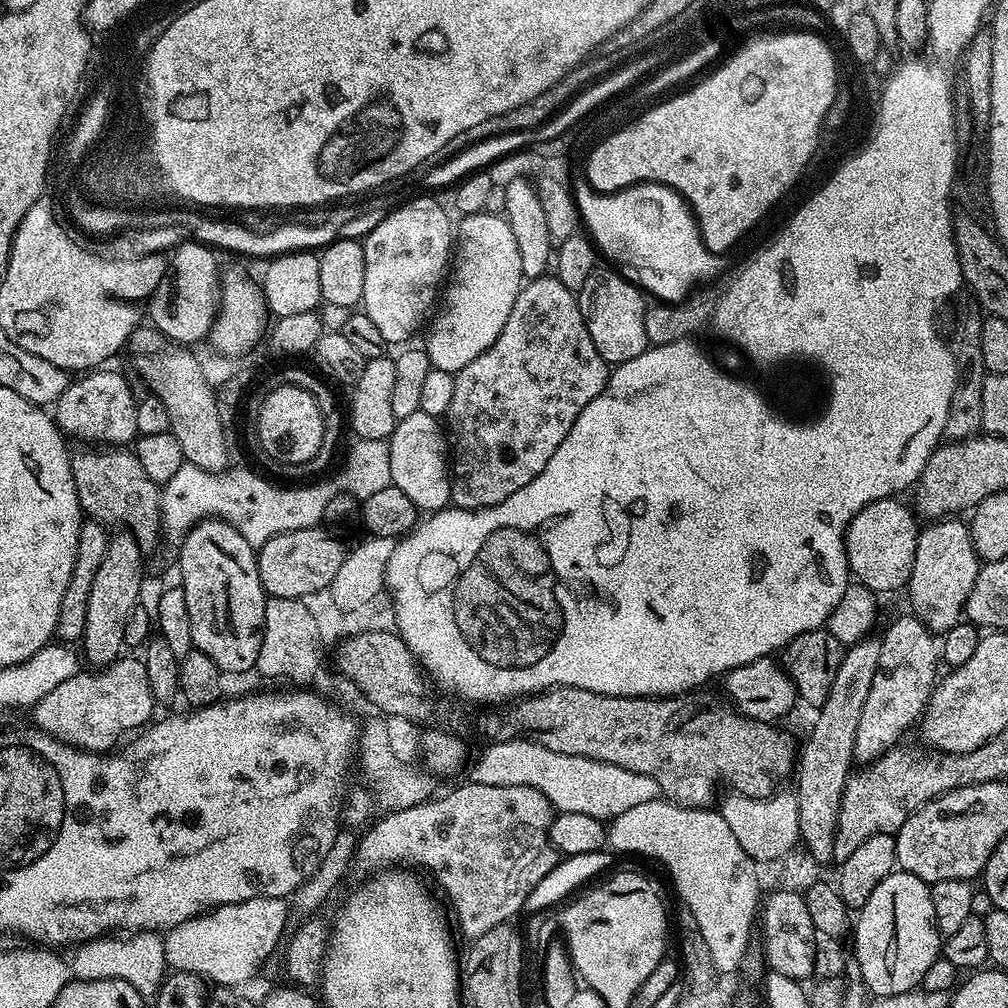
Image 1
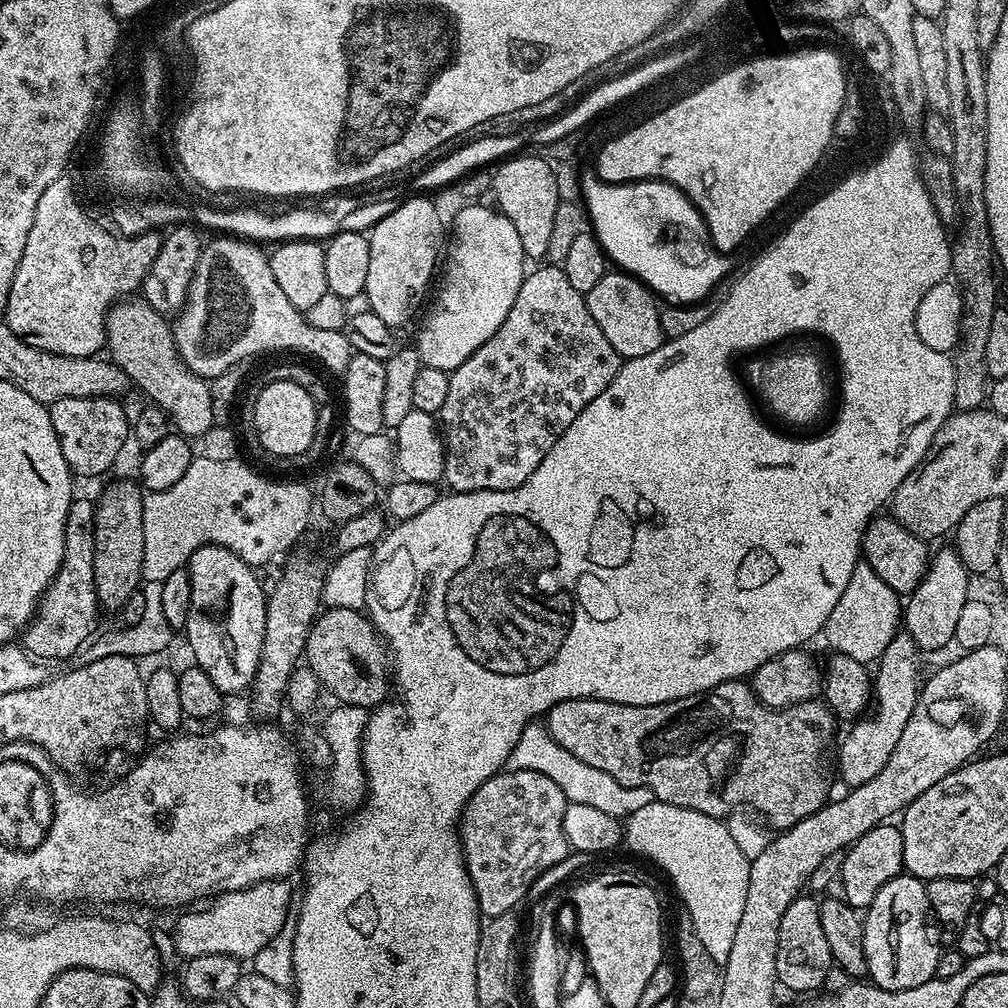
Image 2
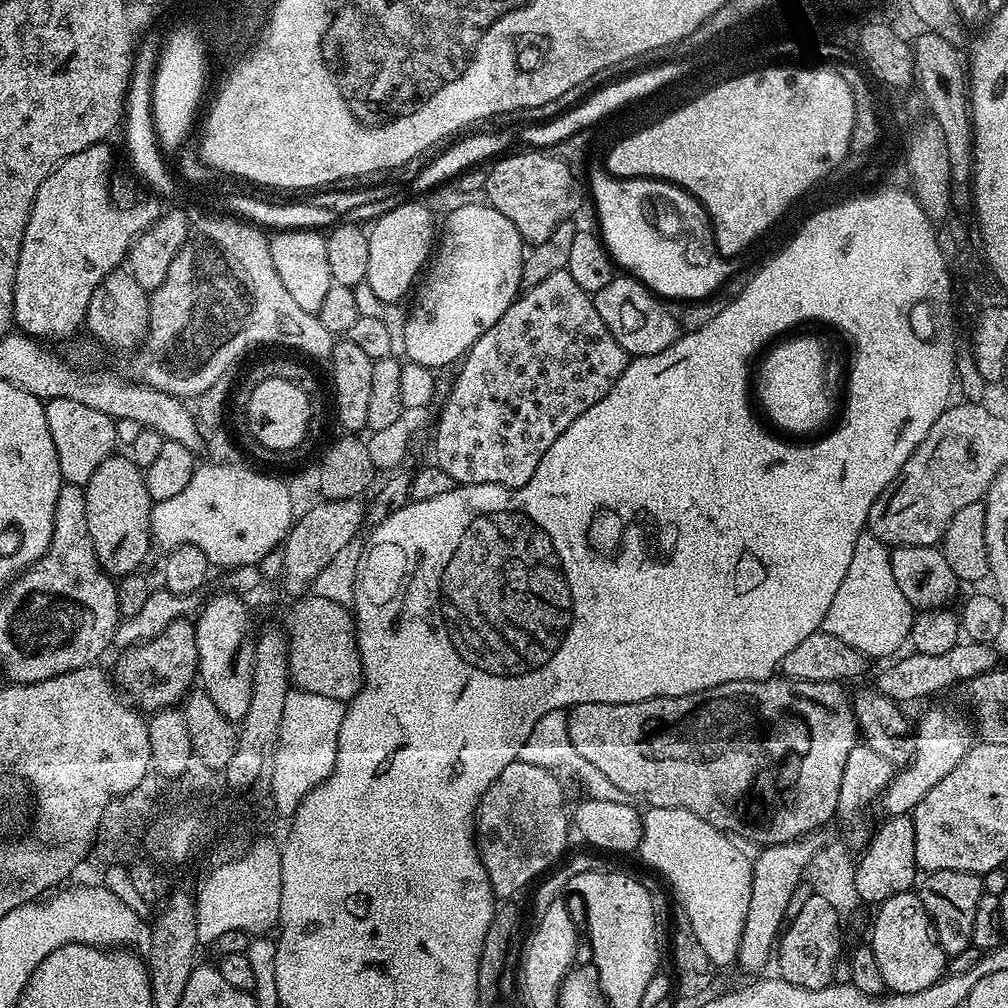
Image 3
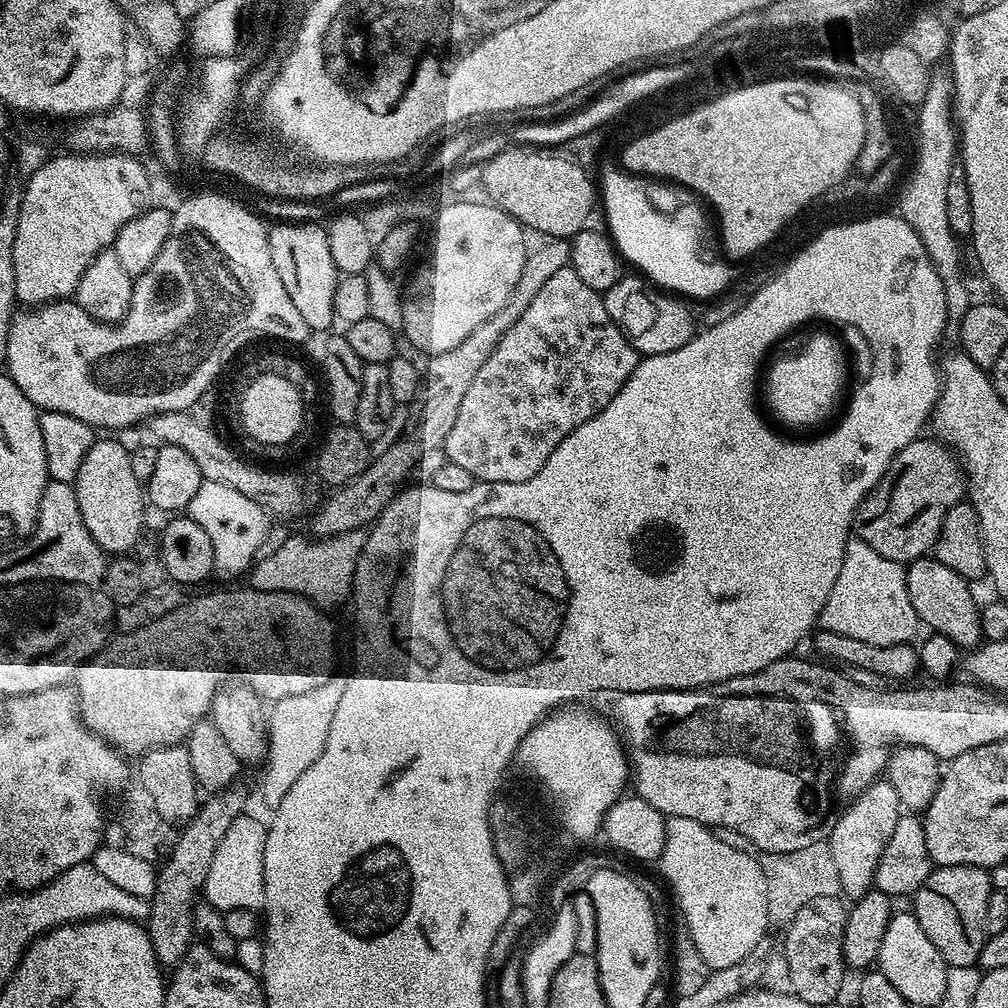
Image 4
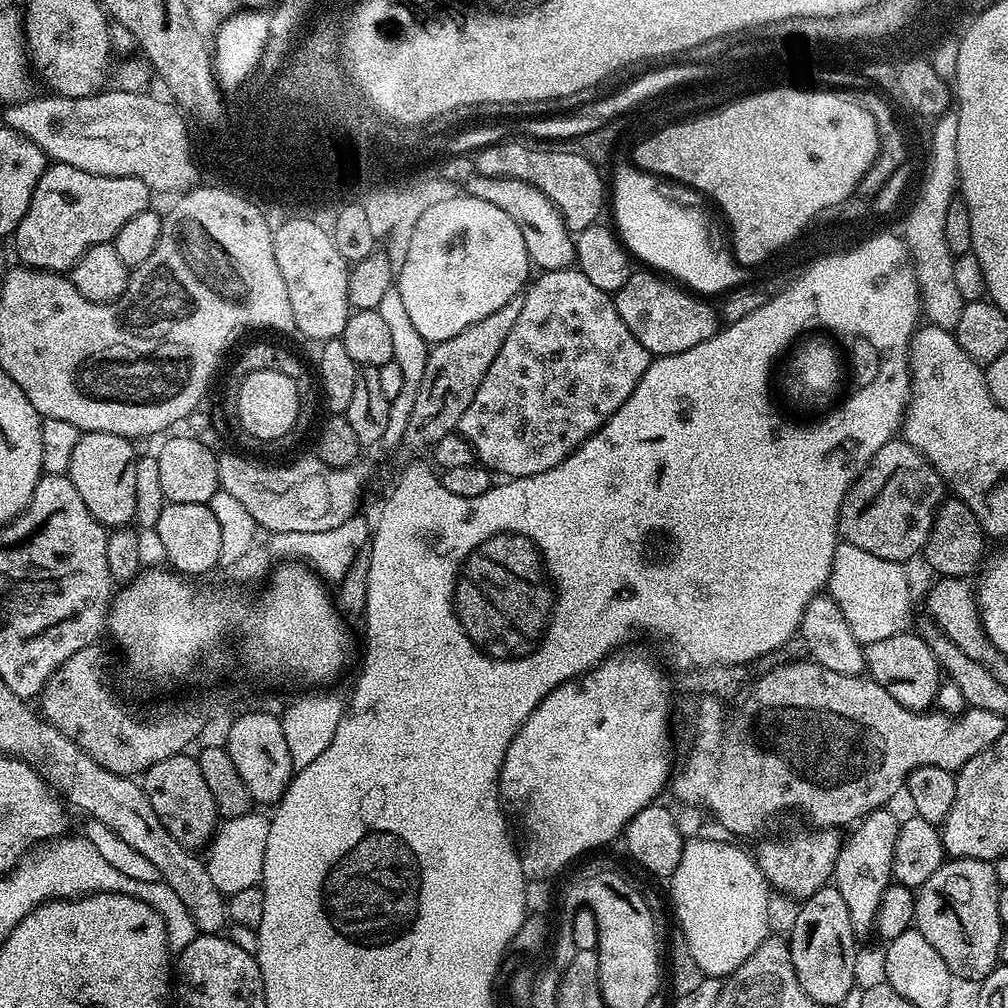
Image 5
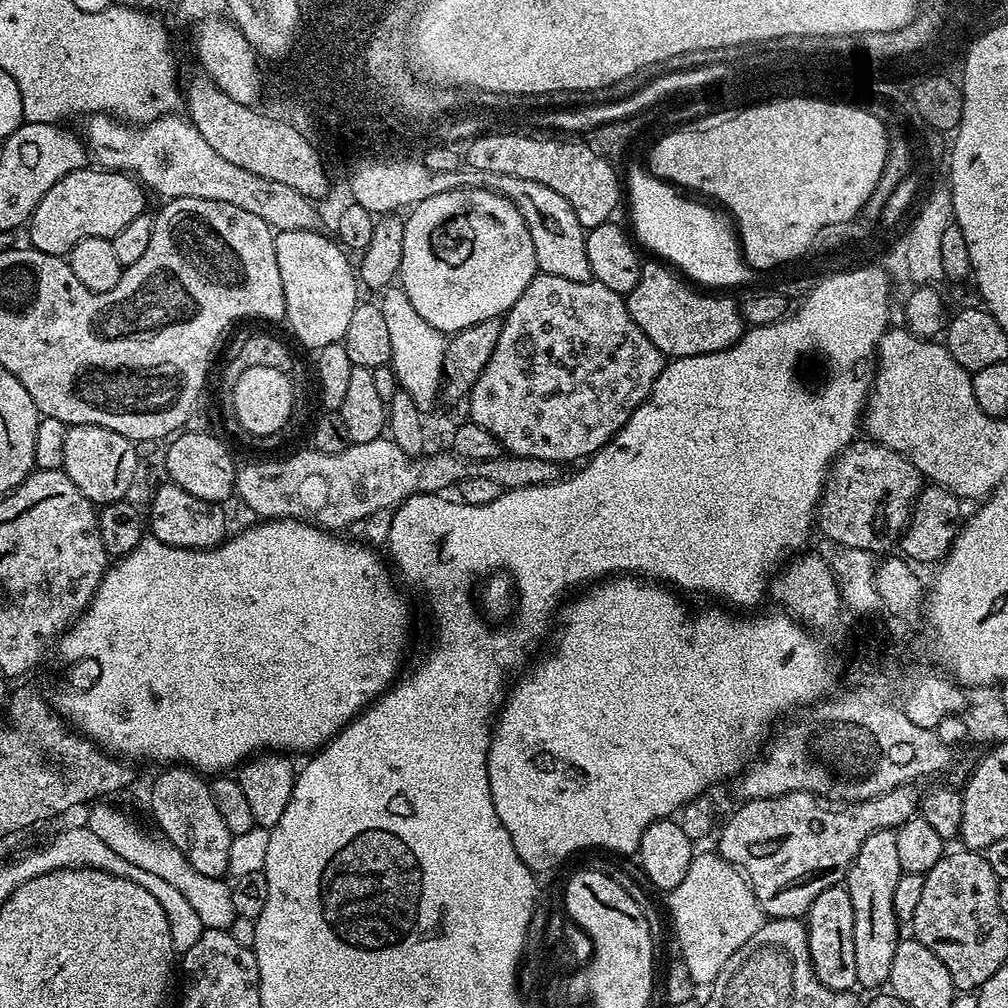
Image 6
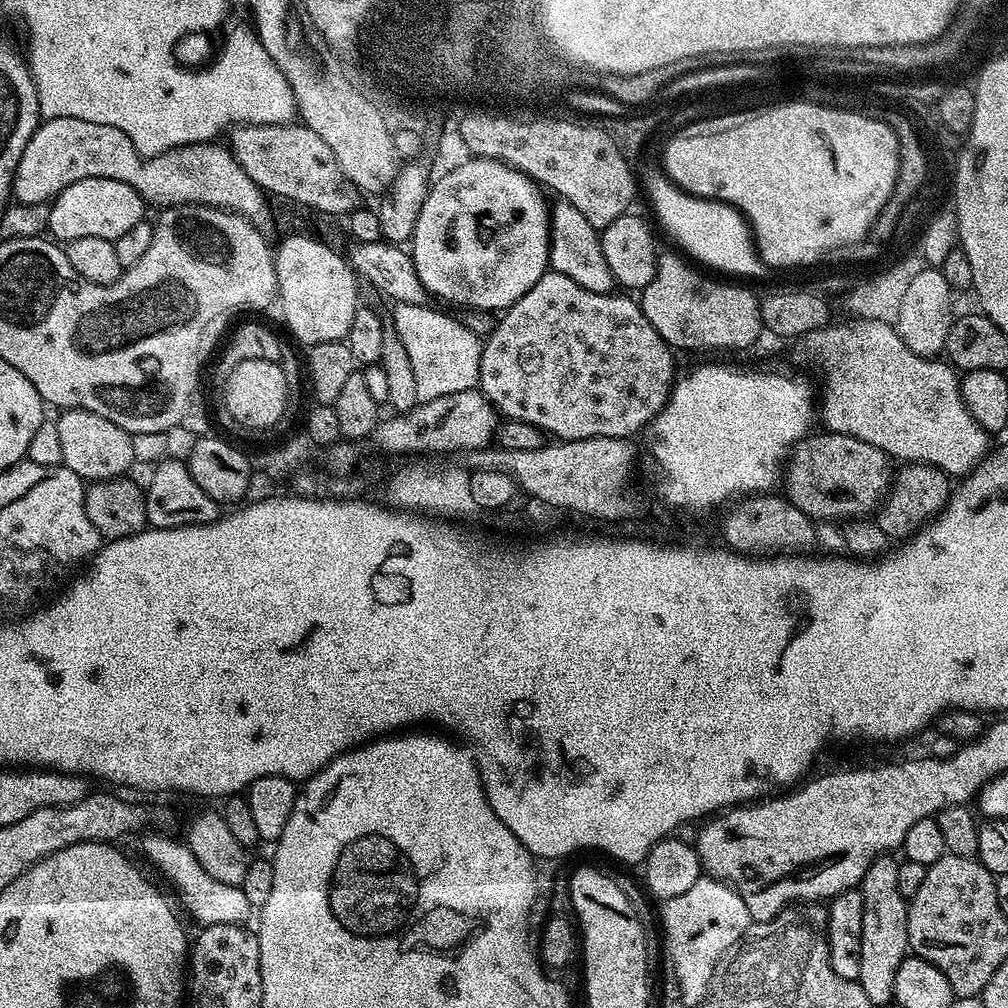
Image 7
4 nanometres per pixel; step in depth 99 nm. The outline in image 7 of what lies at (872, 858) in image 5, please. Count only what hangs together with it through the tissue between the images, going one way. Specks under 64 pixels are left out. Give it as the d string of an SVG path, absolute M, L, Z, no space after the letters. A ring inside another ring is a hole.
M895 855L877 856L858 885L862 894L862 970L860 985L874 1006L891 1005L894 1000L894 978L902 966L908 947L909 901L898 890L898 860Z

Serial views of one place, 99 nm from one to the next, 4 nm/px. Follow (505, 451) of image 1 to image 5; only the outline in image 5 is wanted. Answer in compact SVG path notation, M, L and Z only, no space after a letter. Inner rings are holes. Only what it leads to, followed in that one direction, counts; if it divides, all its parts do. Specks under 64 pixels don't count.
M570 267L553 272L541 271L539 275L540 277L537 280L535 277L527 287L518 322L514 323L514 328L507 335L506 342L498 351L498 356L491 363L490 370L487 370L485 378L482 379L482 386L478 386L478 394L474 394L474 402L466 406L466 414L462 414L458 429L460 435L468 439L468 445L472 447L475 459L491 473L501 472L501 477L504 478L542 474L542 470L550 470L562 463L583 440L590 439L620 409L622 402L626 402L630 394L634 394L642 374L646 374L654 359L652 353L646 350L646 346L642 346L642 342L638 342L638 338L634 338L634 334L626 330L626 322L622 322L618 314L615 299L609 293L598 290L598 286L592 285L586 274L582 274L575 267Z

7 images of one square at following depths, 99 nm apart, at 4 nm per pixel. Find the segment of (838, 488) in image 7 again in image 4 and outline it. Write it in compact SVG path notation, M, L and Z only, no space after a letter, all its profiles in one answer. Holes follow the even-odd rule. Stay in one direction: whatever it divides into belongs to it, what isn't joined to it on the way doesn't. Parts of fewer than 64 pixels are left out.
M917 438L908 443L890 462L886 474L868 492L868 496L856 511L854 532L870 546L882 554L905 566L914 560L927 557L936 547L936 539L942 530L942 522L954 505L966 496L966 477L956 455L947 444L935 439Z

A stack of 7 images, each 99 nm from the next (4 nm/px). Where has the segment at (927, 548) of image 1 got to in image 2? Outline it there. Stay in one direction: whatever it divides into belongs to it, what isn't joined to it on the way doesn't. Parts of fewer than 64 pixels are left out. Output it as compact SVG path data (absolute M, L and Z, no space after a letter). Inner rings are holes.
M955 547L940 548L937 552L935 549L931 553L922 582L918 582L913 592L907 593L906 603L902 608L903 631L910 634L921 653L936 652L955 641L962 606L966 606L970 598L967 594L969 579L968 567L964 565L962 558L958 558Z

